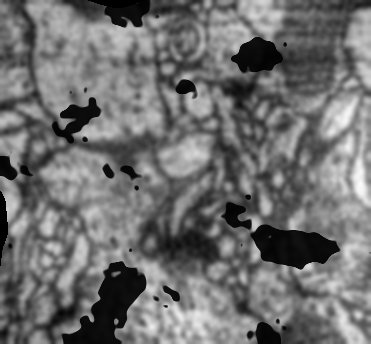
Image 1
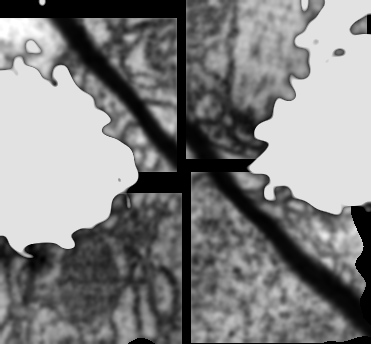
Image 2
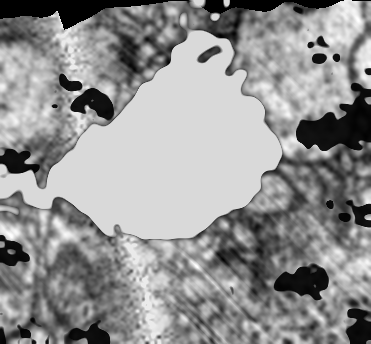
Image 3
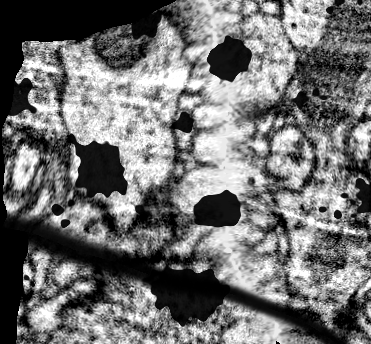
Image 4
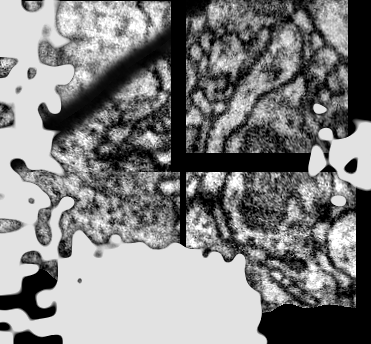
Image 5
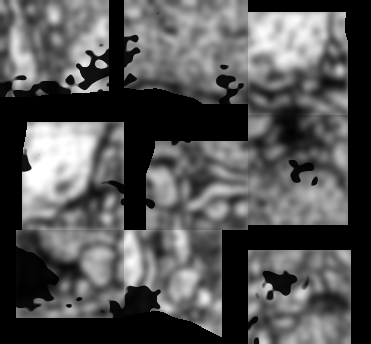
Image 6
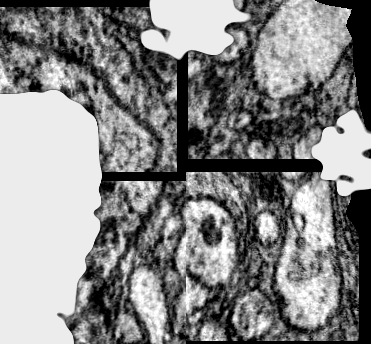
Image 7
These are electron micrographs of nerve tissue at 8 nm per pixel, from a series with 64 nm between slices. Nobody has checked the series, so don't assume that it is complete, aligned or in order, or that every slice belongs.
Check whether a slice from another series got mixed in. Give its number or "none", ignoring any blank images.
7

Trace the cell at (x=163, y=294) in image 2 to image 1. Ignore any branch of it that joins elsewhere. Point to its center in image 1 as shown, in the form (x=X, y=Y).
(x=217, y=270)

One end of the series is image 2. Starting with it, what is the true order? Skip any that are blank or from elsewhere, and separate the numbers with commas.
2, 6, 3, 5, 1, 4

